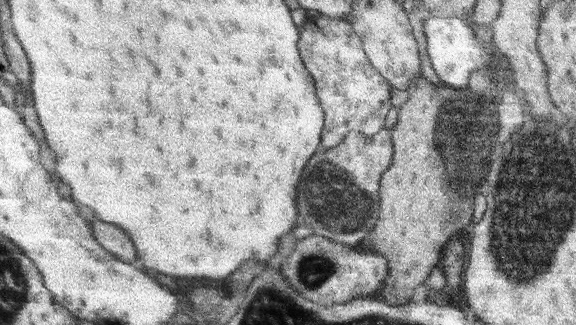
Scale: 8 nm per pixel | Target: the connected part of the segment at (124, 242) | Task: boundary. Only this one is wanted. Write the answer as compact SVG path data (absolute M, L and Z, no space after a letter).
M102 219L90 221L93 234L106 250L117 255L124 262L139 264L138 249L134 246L134 239L118 225L104 222Z

